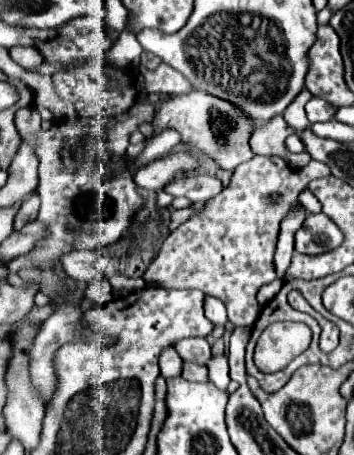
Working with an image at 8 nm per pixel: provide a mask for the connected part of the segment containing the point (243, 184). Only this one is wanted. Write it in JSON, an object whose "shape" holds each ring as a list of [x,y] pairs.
{"shape":[[[254,156],[252,160],[240,164],[230,184],[212,200],[206,202],[202,212],[190,216],[184,224],[170,232],[164,240],[160,254],[144,272],[144,280],[148,286],[160,288],[198,288],[208,296],[214,296],[224,302],[228,310],[228,320],[234,326],[252,326],[258,318],[258,300],[256,294],[264,284],[270,284],[276,278],[274,272],[274,248],[280,232],[280,222],[292,208],[300,208],[298,194],[310,184],[314,178],[326,178],[330,170],[294,170],[278,156]]]}

